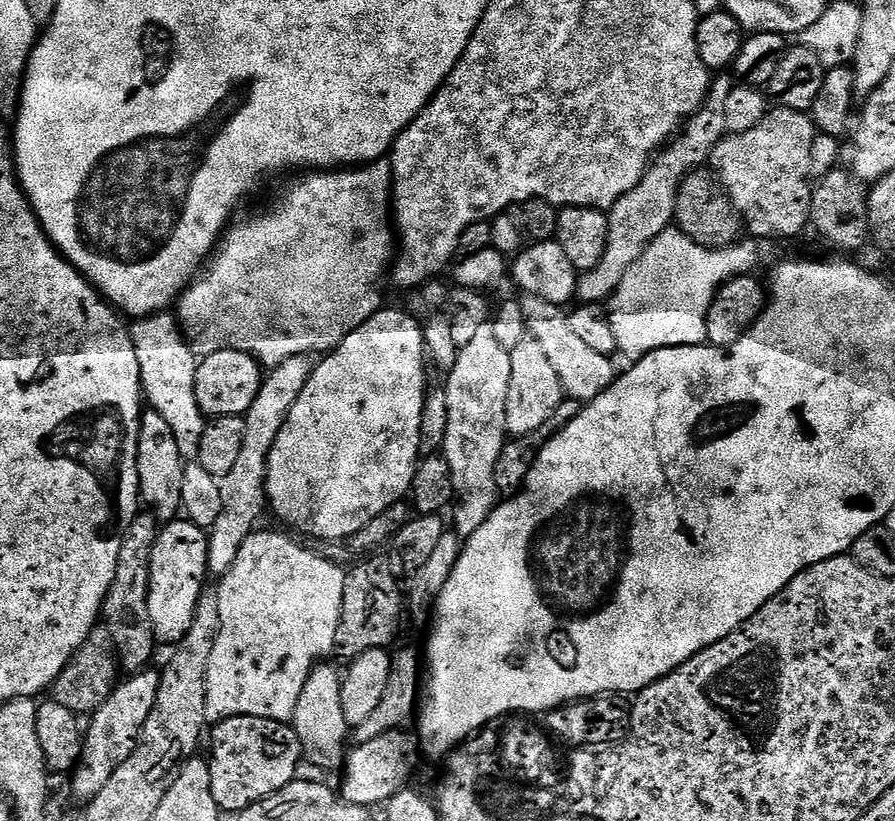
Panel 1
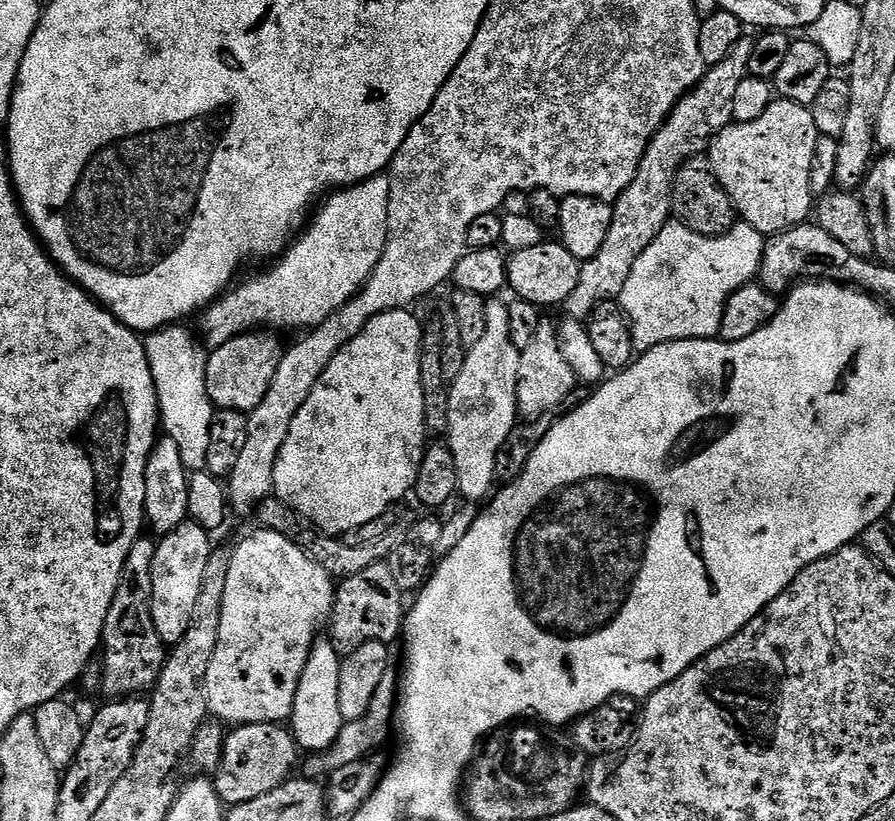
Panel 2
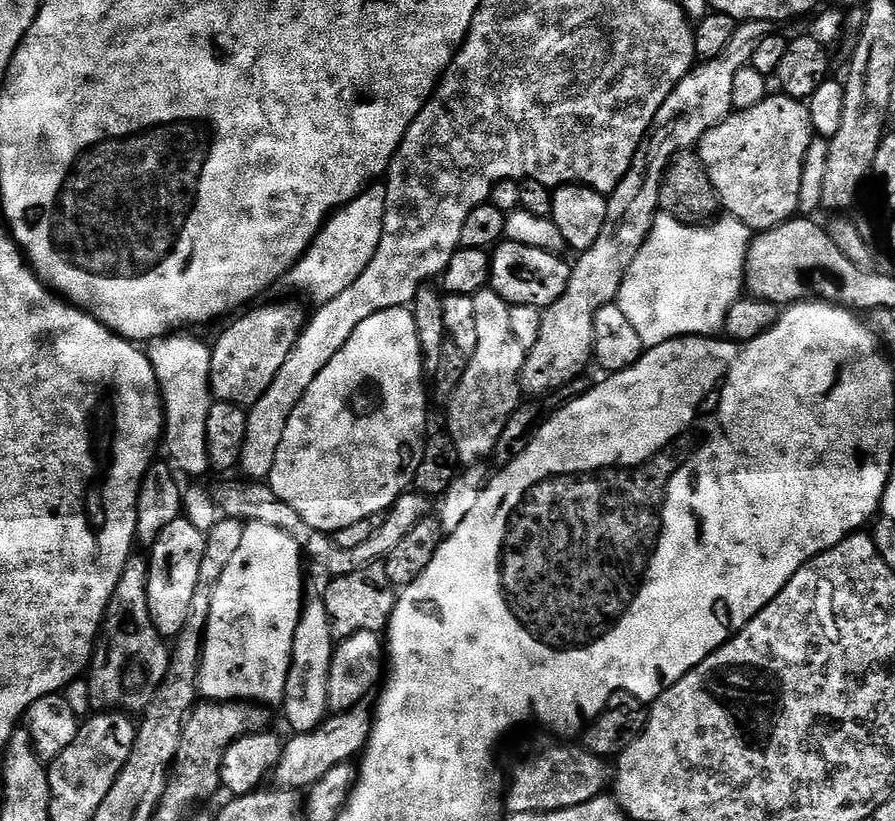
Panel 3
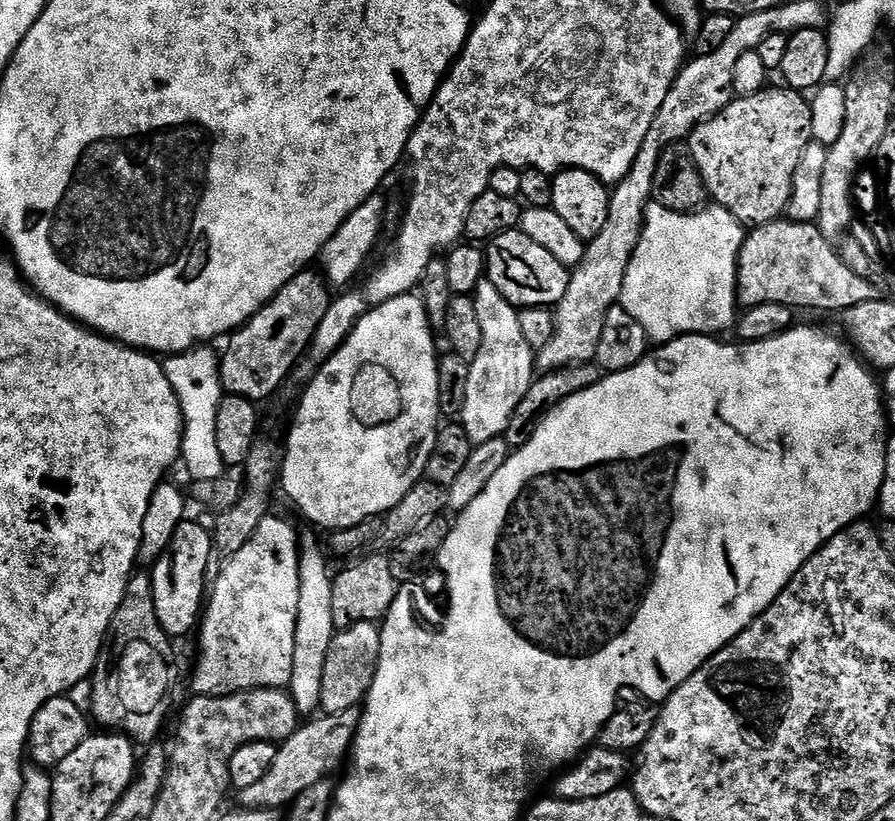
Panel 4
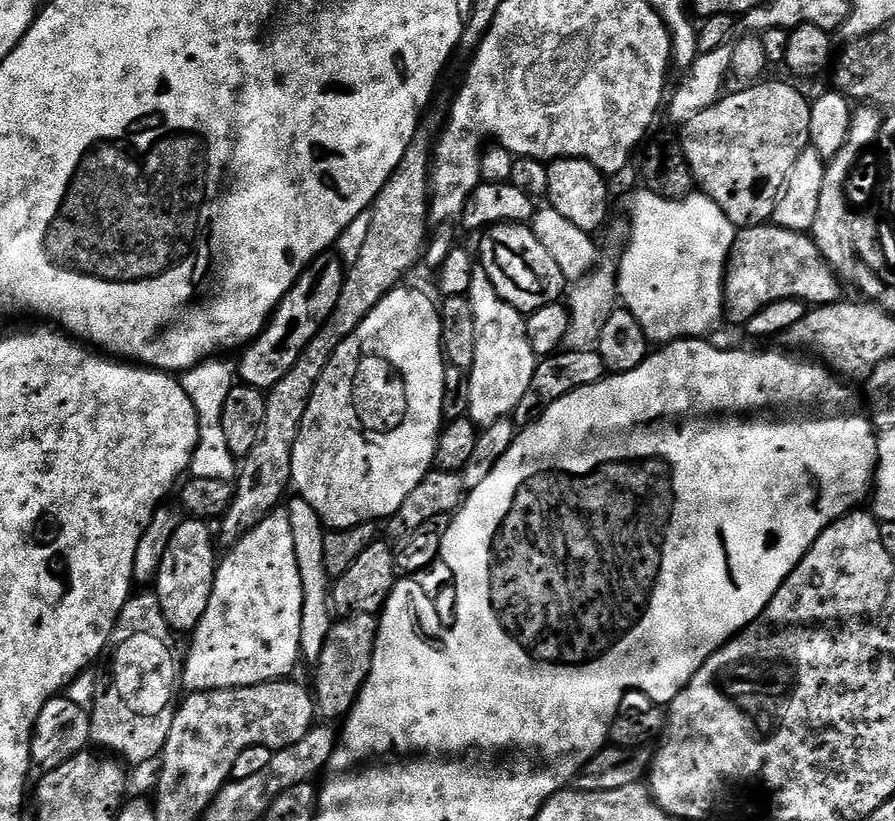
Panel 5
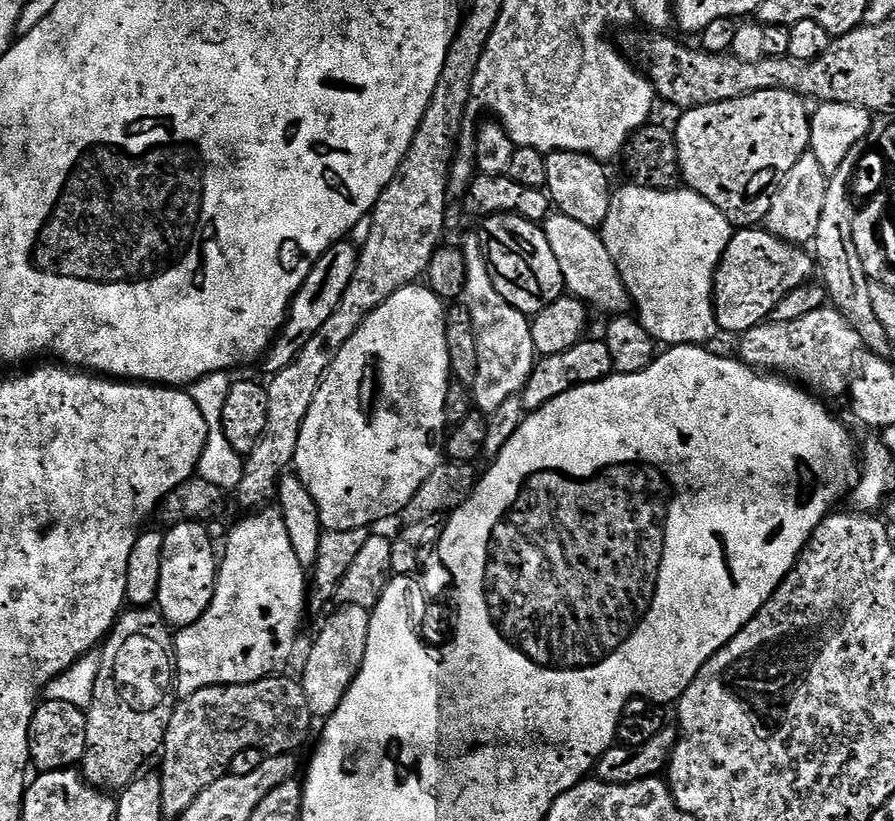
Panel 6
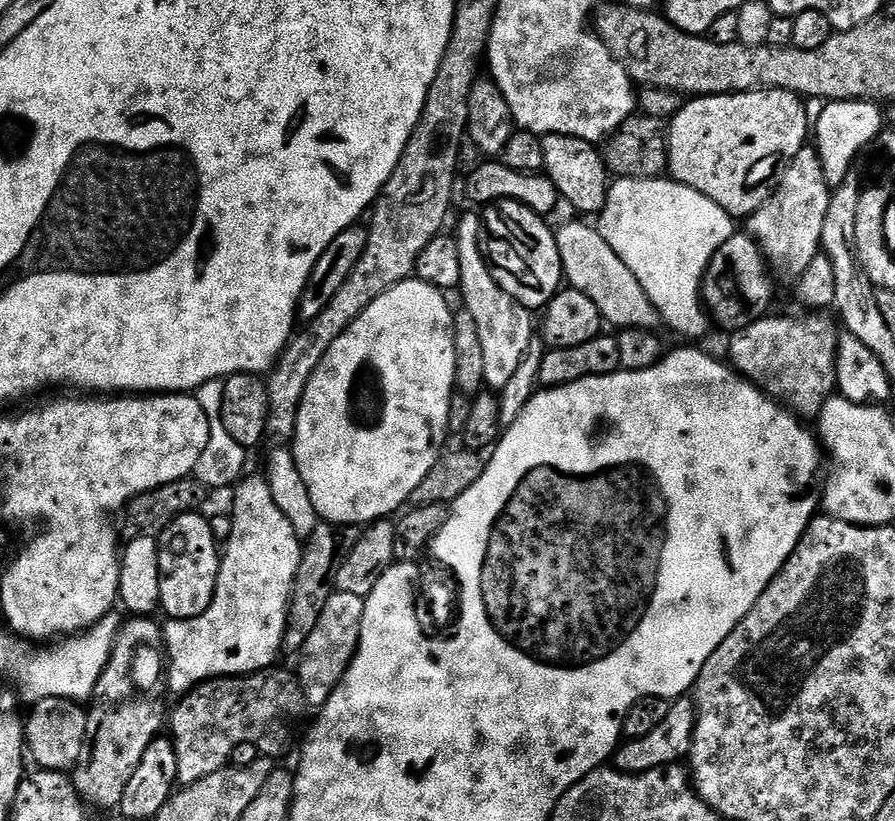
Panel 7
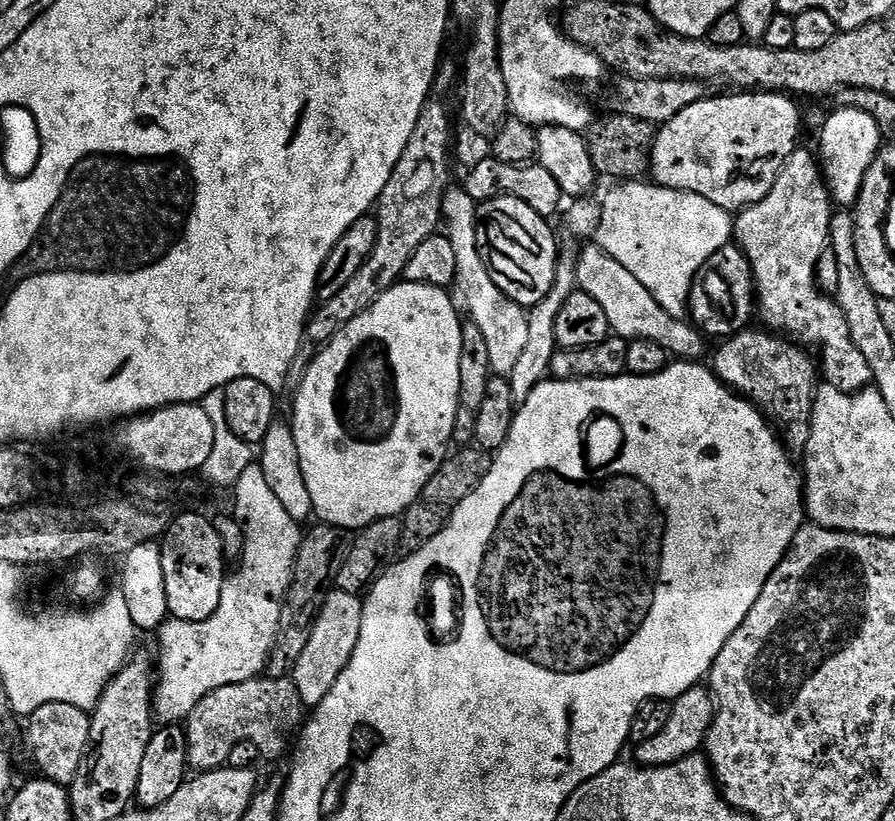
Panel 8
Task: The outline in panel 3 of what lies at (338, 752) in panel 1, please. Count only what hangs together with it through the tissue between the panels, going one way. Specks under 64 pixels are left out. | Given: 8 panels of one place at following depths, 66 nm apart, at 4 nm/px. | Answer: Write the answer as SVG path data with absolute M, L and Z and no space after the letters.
M309 589L305 593L304 608L300 613L298 630L295 631L294 650L290 674L287 676L286 694L282 709L292 732L313 732L323 725L329 713L329 676L333 662L336 639L329 620L329 610L325 606L323 593Z

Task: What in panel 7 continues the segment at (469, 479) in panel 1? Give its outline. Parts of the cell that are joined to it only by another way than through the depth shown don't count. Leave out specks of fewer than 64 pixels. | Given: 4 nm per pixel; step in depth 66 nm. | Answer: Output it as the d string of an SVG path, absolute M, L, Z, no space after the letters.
M479 211L468 212L454 229L458 246L458 263L462 266L462 278L458 295L464 299L463 311L474 317L478 326L478 338L482 338L486 374L484 383L489 389L499 390L518 374L518 366L522 366L522 358L526 354L528 344L534 339L532 332L533 313L523 308L517 300L510 298L498 282L494 282L494 274L490 270L488 260L480 245L480 233L484 231L484 222Z

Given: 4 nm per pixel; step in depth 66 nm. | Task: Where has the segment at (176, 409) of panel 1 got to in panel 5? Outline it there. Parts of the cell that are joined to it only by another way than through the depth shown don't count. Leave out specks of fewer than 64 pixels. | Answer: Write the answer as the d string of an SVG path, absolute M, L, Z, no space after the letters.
M209 358L204 363L195 364L183 373L182 383L186 394L190 394L192 400L197 402L212 400L209 404L201 403L196 410L200 437L198 446L192 452L191 475L198 478L222 478L235 481L238 475L238 458L230 450L230 446L226 446L226 434L222 434L222 414L220 413L221 402L226 398L226 394L230 394L234 386L233 365L231 368L230 365L223 364L220 358Z

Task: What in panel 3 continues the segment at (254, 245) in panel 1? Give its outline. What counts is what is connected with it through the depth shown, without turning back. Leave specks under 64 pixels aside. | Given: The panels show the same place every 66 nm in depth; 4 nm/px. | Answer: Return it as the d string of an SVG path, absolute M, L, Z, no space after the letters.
M373 183L344 208L337 208L324 222L316 240L304 253L304 257L288 273L287 283L292 283L300 292L305 292L317 305L338 298L346 286L358 282L362 270L370 266L380 245L386 214L386 190L384 184Z

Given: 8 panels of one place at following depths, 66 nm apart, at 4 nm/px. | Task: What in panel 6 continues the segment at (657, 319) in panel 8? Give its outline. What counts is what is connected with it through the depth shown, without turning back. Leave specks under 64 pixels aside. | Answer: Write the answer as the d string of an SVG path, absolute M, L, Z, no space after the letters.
M559 214L549 215L542 227L546 242L550 242L550 250L554 250L558 270L562 270L564 287L571 295L577 296L595 311L596 308L600 312L608 312L607 314L624 314L629 311L628 288L622 282L614 258L610 258L610 250L606 250L604 237L597 229L582 226L582 222L574 222L574 218Z

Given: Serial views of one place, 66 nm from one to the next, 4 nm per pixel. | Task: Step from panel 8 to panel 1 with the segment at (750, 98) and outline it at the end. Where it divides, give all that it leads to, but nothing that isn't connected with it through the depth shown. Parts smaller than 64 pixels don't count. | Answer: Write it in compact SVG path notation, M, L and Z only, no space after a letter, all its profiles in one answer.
M776 106L764 115L762 122L754 126L754 130L725 135L724 141L714 150L711 167L721 186L730 194L734 206L740 211L745 229L757 241L788 240L791 236L798 235L804 227L809 227L814 187L812 151L817 135L816 125L809 113Z

